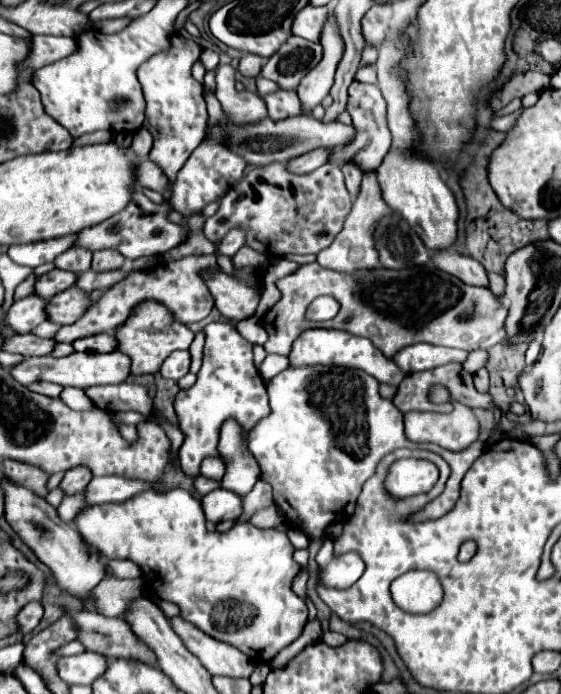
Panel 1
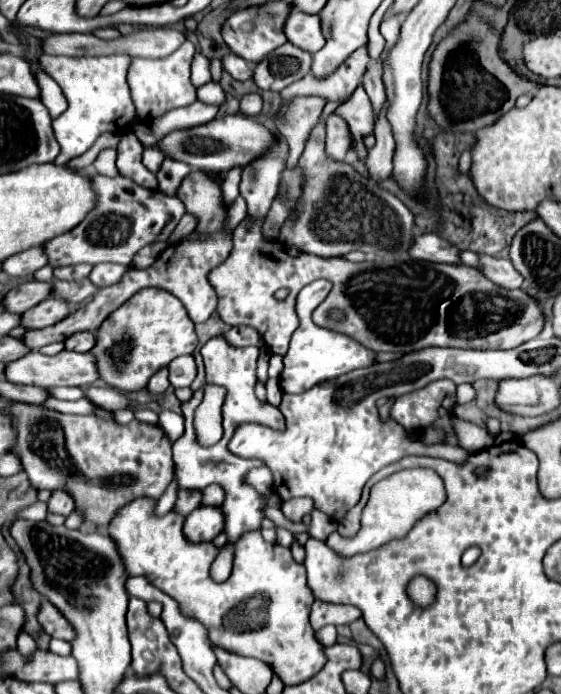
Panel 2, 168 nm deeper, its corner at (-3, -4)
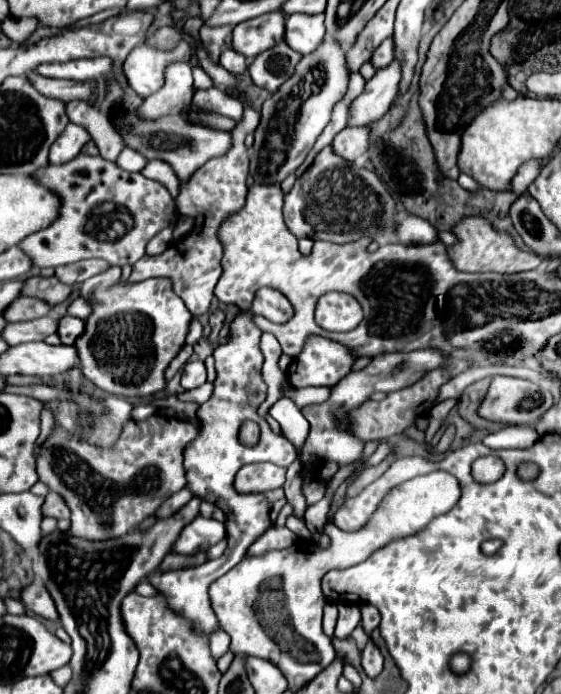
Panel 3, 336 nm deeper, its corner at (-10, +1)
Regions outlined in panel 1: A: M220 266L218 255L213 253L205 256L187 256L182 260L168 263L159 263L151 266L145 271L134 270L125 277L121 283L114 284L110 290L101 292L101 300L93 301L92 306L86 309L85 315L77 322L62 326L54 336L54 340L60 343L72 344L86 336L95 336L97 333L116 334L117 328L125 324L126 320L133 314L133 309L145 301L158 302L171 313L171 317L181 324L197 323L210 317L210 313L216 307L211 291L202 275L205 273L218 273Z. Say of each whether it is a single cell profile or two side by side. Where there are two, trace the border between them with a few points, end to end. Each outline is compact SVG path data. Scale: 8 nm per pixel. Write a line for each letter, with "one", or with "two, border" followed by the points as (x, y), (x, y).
A: one

